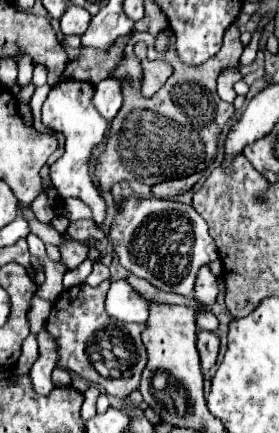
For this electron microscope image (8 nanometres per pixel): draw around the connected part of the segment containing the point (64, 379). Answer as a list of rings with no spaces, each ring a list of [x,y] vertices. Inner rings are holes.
[[[58,366],[52,372],[52,382],[54,382],[54,386],[72,386],[72,376],[70,376],[68,370],[64,370],[64,368]]]

